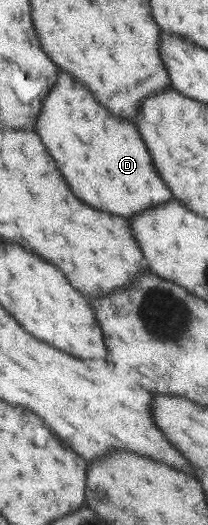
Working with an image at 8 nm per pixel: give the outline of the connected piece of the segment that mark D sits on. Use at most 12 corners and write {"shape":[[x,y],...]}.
{"shape":[[64,73],[36,133],[72,195],[128,219],[172,199],[138,131]]}

